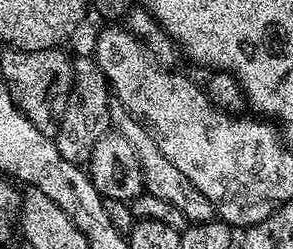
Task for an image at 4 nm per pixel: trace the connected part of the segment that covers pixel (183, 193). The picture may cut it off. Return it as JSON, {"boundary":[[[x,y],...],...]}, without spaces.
{"boundary":[[[118,102],[112,103],[109,109],[109,120],[113,125],[114,131],[123,135],[133,146],[143,171],[143,186],[148,197],[150,195],[156,196],[157,199],[164,200],[167,204],[172,204],[187,219],[187,222],[216,219],[217,213],[209,198],[189,178],[185,178],[184,174],[181,174],[181,171],[177,170],[172,162],[169,162],[162,150],[158,148],[158,144],[151,132],[136,117],[132,116],[122,104]]]}

